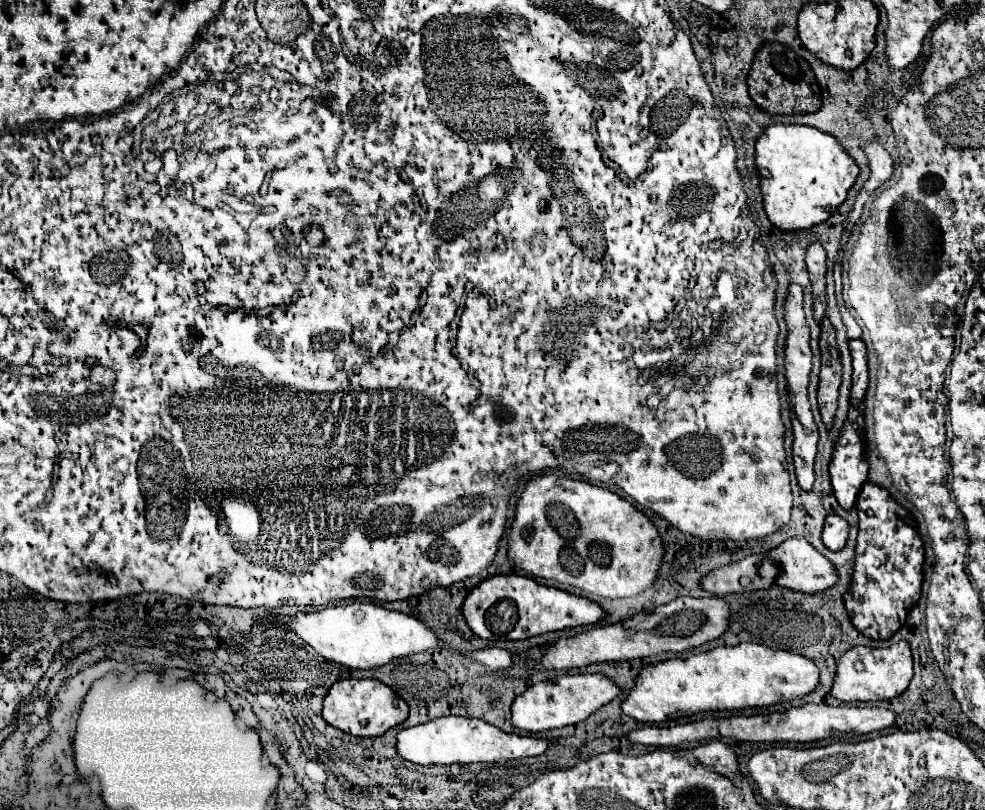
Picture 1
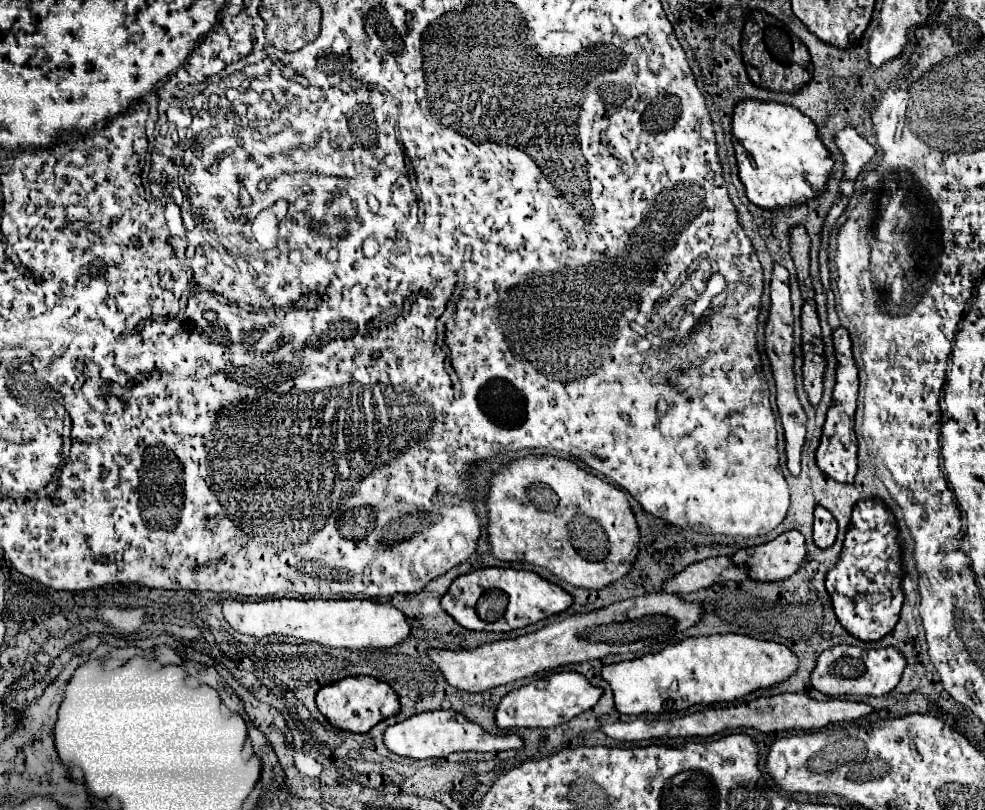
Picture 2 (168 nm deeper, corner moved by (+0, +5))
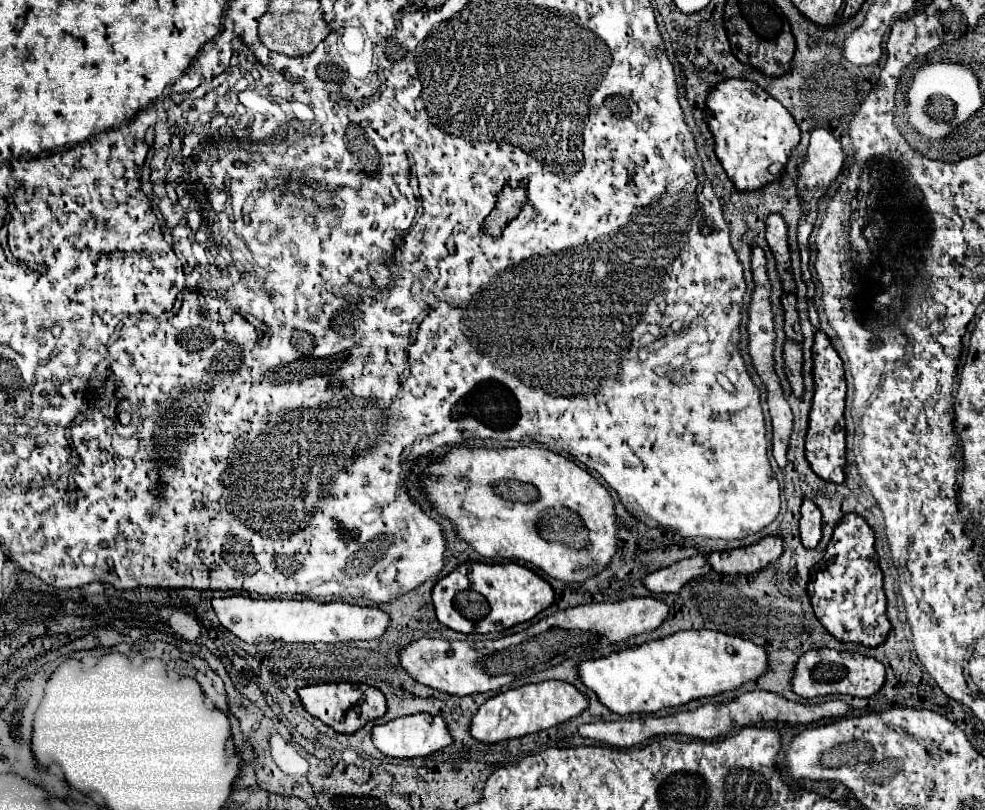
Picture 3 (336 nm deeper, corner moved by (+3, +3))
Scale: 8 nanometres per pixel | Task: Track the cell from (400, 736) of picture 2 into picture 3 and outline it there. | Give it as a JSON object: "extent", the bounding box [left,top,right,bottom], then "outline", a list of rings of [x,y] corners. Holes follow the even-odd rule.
{"extent":[371,714,453,758],"outline":[[[411,714],[403,718],[395,718],[387,724],[373,726],[371,730],[373,744],[389,758],[417,758],[417,756],[429,756],[453,742],[445,720],[431,714]]]}

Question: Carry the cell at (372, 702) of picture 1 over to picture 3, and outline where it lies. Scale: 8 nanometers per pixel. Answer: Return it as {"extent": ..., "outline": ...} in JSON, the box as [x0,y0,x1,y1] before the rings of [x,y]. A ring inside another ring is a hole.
{"extent":[297,684,387,734],"outline":[[[315,684],[315,686],[303,686],[297,688],[299,700],[303,704],[303,708],[319,718],[323,724],[331,726],[335,732],[339,734],[353,734],[355,730],[359,730],[361,726],[365,726],[369,720],[381,718],[387,710],[385,704],[385,696],[367,684]]]}

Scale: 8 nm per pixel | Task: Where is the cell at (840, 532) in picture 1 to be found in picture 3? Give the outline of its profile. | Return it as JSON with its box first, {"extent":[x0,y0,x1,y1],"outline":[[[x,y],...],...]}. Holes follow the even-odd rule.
{"extent":[799,498,821,548],"outline":[[[805,498],[801,504],[799,536],[805,548],[815,548],[821,540],[821,512],[809,498]]]}

